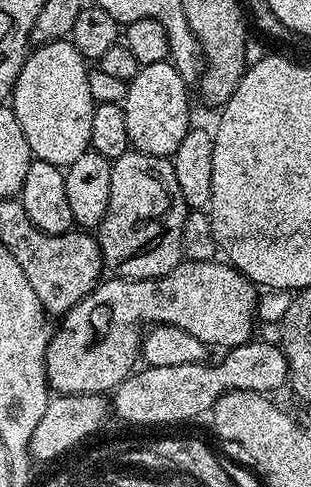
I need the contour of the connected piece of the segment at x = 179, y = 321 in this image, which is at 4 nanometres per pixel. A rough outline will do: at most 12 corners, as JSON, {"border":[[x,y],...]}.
{"border":[[232,263],[98,282],[49,336],[57,395],[112,392],[147,324],[209,349],[254,338]]}

